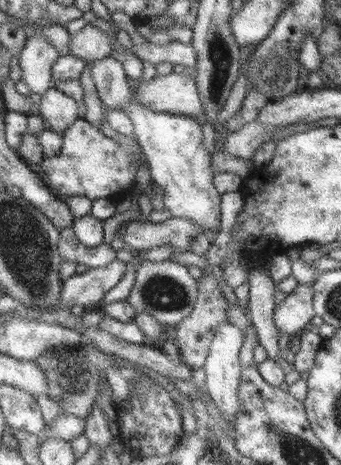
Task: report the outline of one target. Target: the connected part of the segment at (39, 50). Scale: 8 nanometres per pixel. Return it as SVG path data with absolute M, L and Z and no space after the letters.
M41 34L26 38L18 55L18 64L20 81L31 93L41 96L52 87L51 66L58 57L55 48Z

